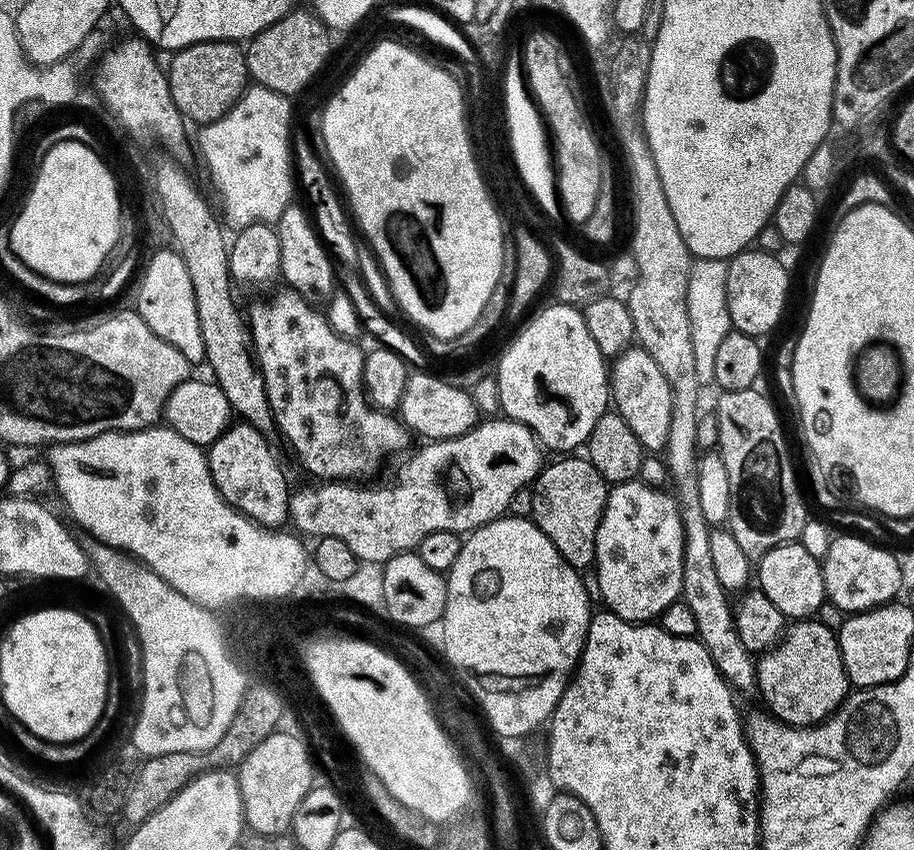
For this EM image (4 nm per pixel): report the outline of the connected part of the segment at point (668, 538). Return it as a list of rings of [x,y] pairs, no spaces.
[[[640,478],[611,485],[608,489],[608,500],[604,503],[604,513],[600,516],[600,525],[596,531],[594,573],[596,572],[596,580],[600,583],[603,607],[632,624],[655,621],[682,596],[686,528],[680,522],[680,508],[676,505],[675,498],[667,496],[662,489],[664,488],[645,483]]]

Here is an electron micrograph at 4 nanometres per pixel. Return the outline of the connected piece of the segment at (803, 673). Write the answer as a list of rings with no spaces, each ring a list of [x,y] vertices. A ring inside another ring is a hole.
[[[820,618],[789,623],[782,639],[756,660],[756,688],[764,699],[763,707],[793,728],[821,724],[839,710],[850,691],[837,633],[816,619]]]

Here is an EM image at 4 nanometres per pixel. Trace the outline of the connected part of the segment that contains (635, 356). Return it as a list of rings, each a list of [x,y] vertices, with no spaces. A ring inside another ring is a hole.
[[[629,346],[611,361],[610,396],[615,411],[620,413],[626,426],[630,426],[642,447],[646,450],[665,447],[672,417],[672,391],[666,378],[662,378],[662,370],[658,370],[654,358],[650,358],[644,348]]]

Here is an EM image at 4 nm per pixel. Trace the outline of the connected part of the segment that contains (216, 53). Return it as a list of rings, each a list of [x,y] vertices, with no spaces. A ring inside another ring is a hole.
[[[231,40],[198,42],[171,53],[172,61],[166,64],[170,98],[178,106],[185,121],[203,126],[222,118],[239,102],[250,84],[245,49]]]

